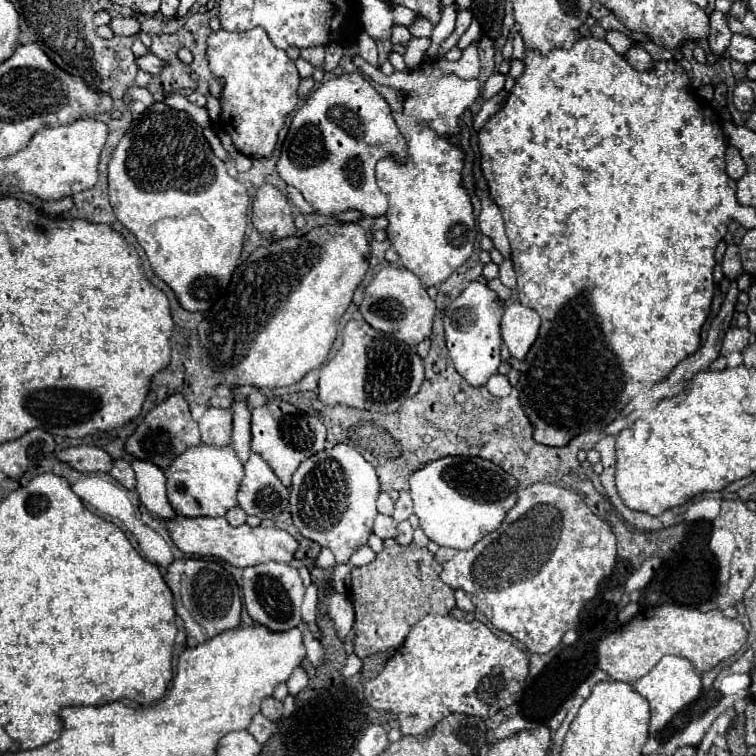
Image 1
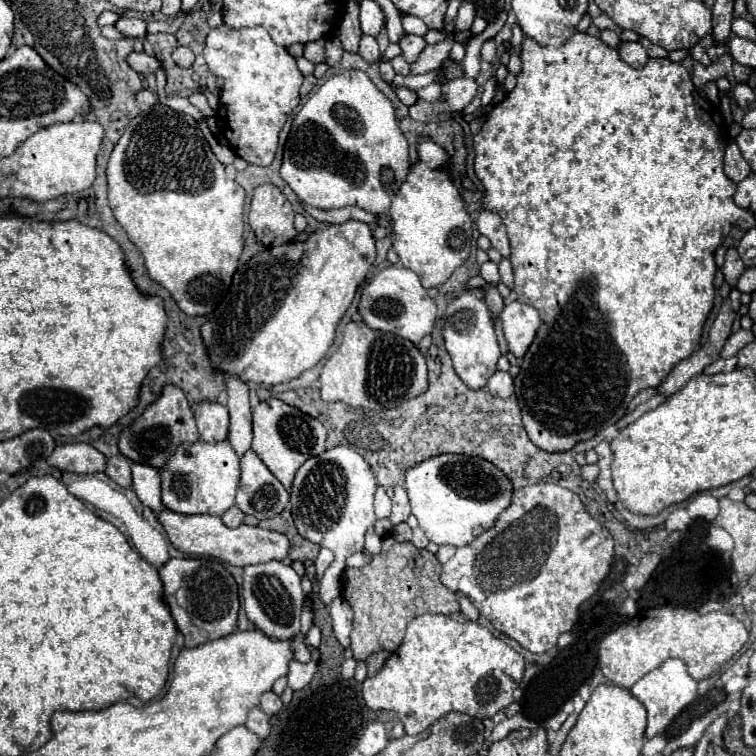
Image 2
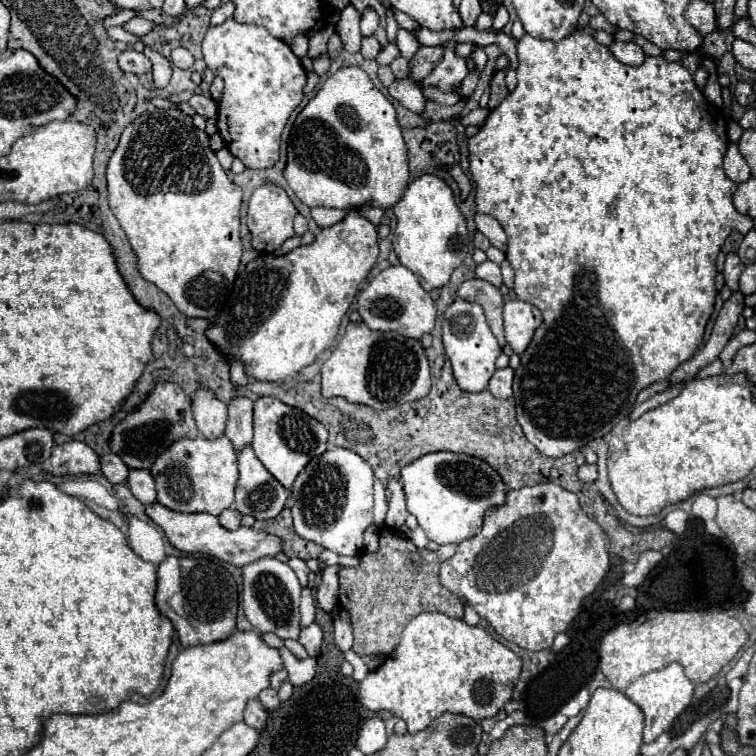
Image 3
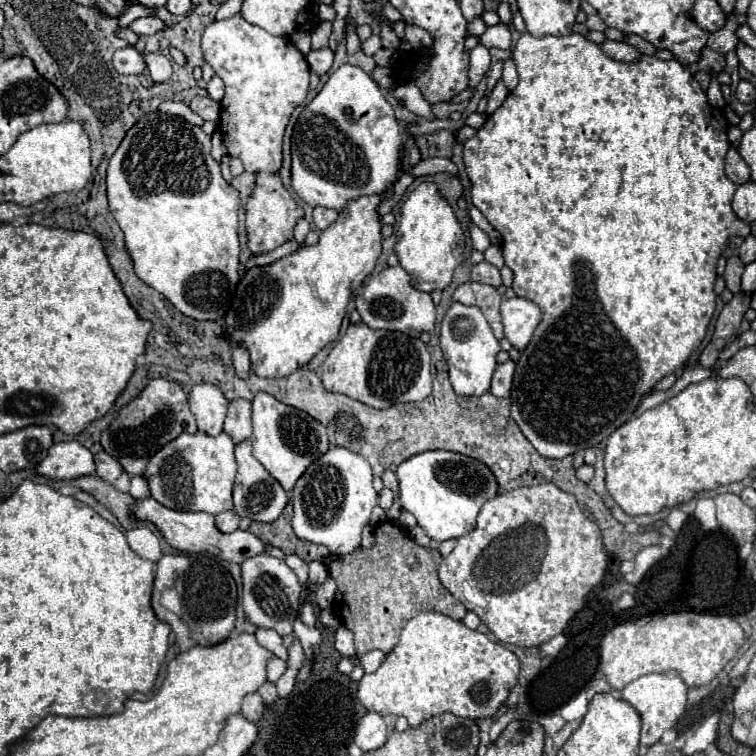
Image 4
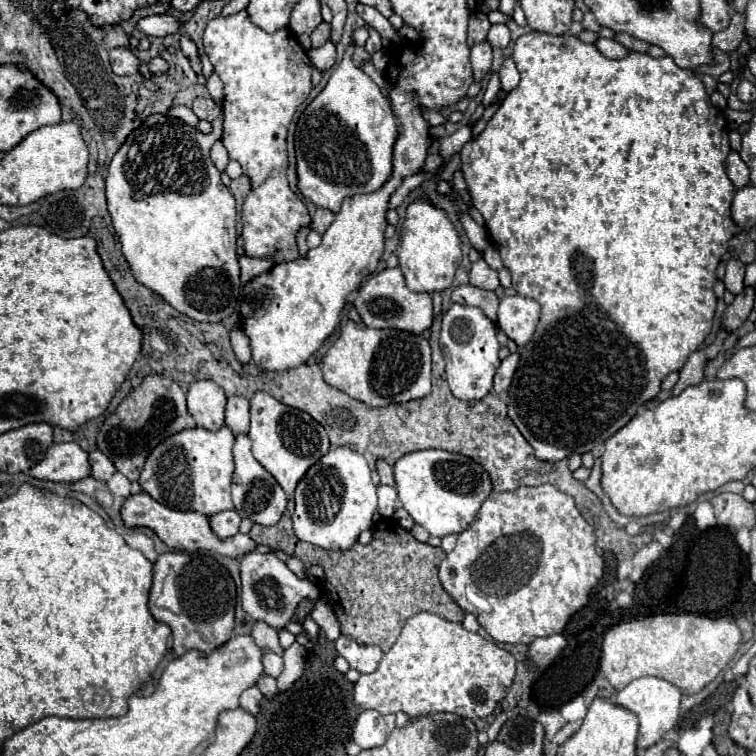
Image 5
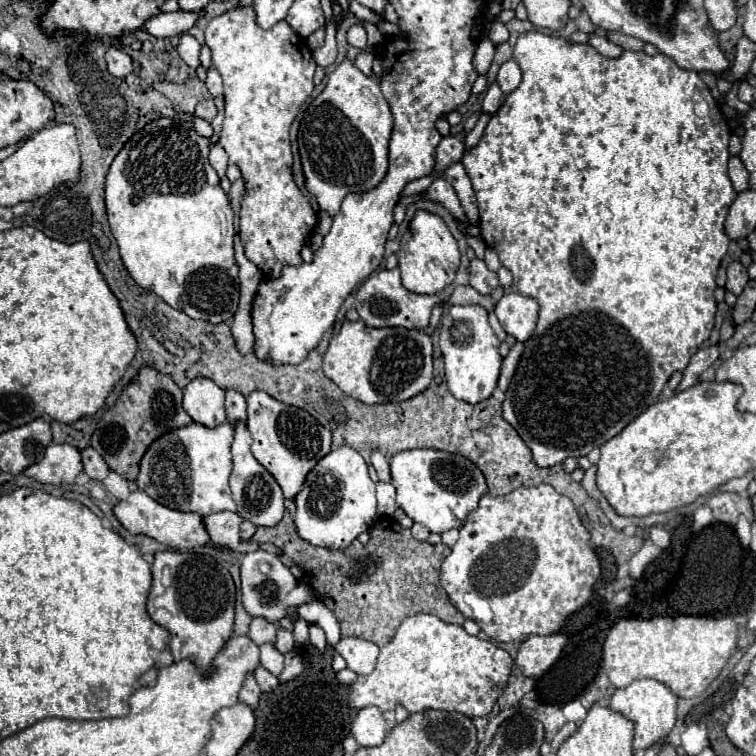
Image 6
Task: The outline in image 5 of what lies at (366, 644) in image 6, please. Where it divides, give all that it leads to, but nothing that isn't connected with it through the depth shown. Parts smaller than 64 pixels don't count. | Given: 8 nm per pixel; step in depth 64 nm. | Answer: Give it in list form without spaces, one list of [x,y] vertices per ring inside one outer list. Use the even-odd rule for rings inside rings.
[[[340,636],[334,644],[336,644],[338,654],[348,660],[350,668],[358,670],[360,674],[374,672],[382,658],[382,650],[378,646],[362,646],[348,636]]]

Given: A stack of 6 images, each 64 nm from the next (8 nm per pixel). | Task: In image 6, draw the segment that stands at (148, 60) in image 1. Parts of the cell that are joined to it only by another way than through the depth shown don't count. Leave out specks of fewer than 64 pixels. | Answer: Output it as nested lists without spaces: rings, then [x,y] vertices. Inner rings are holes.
[[[110,46],[104,54],[104,60],[108,64],[108,72],[112,76],[118,76],[118,78],[124,78],[128,76],[132,70],[134,70],[134,64],[132,64],[132,58],[130,54],[126,54],[124,50],[120,50],[118,46]]]

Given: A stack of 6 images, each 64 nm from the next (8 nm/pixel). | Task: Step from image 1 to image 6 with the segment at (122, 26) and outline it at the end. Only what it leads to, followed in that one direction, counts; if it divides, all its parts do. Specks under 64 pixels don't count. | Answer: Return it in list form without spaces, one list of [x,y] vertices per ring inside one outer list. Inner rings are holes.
[[[178,10],[178,12],[172,12],[172,14],[158,14],[156,18],[148,20],[144,24],[144,28],[146,28],[146,32],[150,32],[156,38],[180,36],[186,30],[190,30],[200,20],[202,14],[204,14],[204,10],[198,10],[198,12]]]

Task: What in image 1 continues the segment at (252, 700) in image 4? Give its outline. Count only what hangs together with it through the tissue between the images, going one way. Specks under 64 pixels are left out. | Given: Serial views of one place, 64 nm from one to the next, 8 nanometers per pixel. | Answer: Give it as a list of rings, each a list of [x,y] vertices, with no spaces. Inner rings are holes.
[[[256,714],[256,716],[252,718],[250,726],[248,726],[248,732],[250,732],[260,744],[264,744],[264,742],[270,738],[272,728],[274,728],[274,724],[272,724],[264,714]]]

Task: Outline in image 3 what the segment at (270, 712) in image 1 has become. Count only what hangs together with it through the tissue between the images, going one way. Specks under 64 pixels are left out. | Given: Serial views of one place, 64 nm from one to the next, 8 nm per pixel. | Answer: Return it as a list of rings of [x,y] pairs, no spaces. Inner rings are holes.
[[[264,688],[264,690],[260,692],[260,702],[262,702],[262,706],[264,706],[266,710],[276,710],[276,706],[280,704],[278,694],[276,694],[274,688]]]

